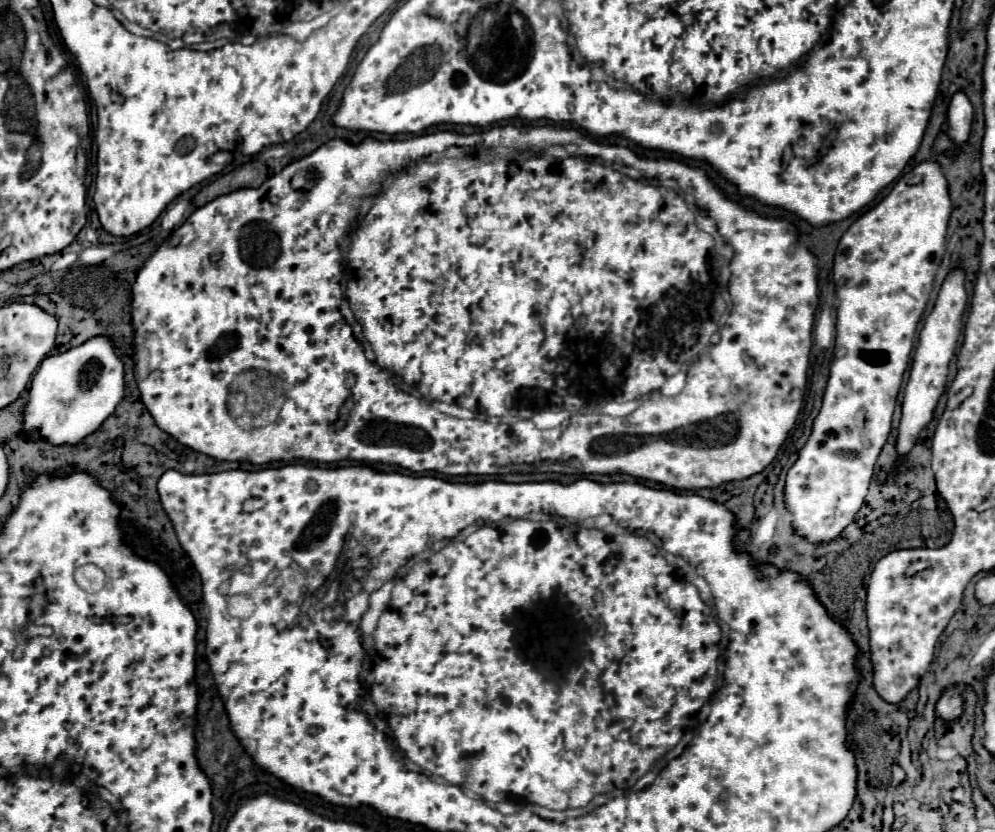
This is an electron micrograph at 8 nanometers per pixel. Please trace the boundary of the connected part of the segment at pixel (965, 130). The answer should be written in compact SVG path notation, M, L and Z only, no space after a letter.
M962 90L956 92L948 106L948 136L954 142L962 144L968 140L972 116L974 116L974 108L972 108L968 96Z

